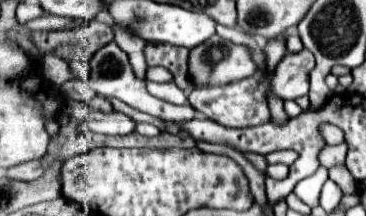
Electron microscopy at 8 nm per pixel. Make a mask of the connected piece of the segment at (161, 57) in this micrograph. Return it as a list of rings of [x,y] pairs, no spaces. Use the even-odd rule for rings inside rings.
[[[147,45],[145,47],[145,59],[147,65],[161,65],[169,69],[175,77],[175,83],[181,89],[193,87],[191,81],[187,81],[187,49],[183,47],[173,47],[173,45]]]

